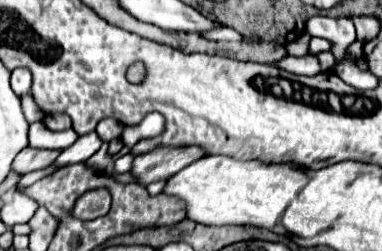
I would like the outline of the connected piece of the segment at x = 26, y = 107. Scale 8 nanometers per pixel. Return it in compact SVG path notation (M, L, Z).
M25 95L25 97L21 99L21 107L23 107L23 115L25 115L25 119L27 119L29 123L39 121L39 119L45 117L43 113L39 113L39 107L31 101L31 95Z

